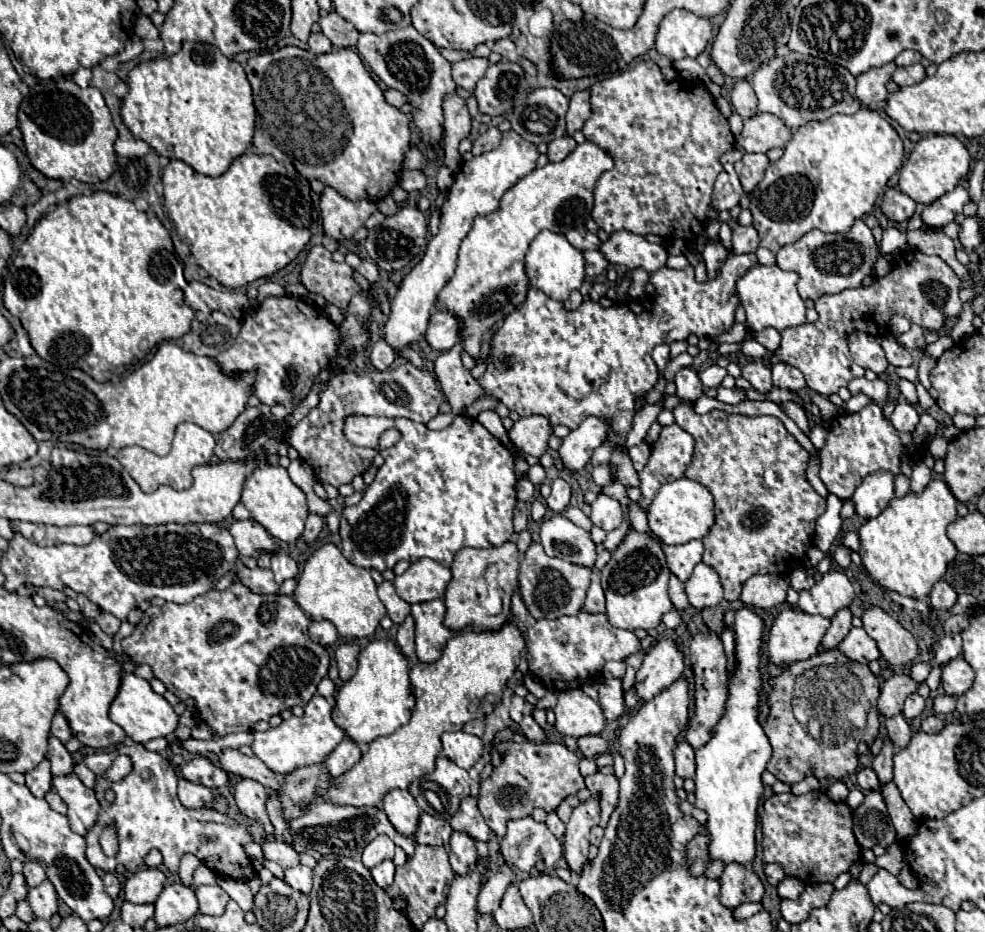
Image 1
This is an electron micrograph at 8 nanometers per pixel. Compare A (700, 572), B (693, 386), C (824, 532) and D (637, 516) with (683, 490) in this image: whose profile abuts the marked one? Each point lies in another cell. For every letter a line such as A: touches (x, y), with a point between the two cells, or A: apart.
A: apart
B: apart
C: apart
D: touches (646, 517)

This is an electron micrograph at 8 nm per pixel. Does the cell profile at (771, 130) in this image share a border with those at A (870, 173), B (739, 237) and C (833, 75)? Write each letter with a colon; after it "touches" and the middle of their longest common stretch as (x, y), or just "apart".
A: touches (790, 139)
B: apart
C: touches (777, 117)

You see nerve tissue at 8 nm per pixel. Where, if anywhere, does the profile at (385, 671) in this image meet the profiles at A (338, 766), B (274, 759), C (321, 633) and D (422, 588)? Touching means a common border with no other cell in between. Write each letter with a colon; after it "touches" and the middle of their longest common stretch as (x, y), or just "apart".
A: touches (354, 741)
B: touches (335, 720)
C: apart
D: apart

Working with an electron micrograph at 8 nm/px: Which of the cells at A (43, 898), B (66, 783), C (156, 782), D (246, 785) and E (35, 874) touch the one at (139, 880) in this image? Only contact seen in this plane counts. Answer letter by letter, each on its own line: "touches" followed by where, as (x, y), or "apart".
A: apart
B: apart
C: touches (136, 870)
D: apart
E: apart

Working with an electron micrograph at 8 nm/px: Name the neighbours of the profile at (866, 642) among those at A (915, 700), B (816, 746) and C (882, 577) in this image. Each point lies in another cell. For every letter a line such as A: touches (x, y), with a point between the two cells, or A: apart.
A: apart
B: touches (851, 659)
C: apart

